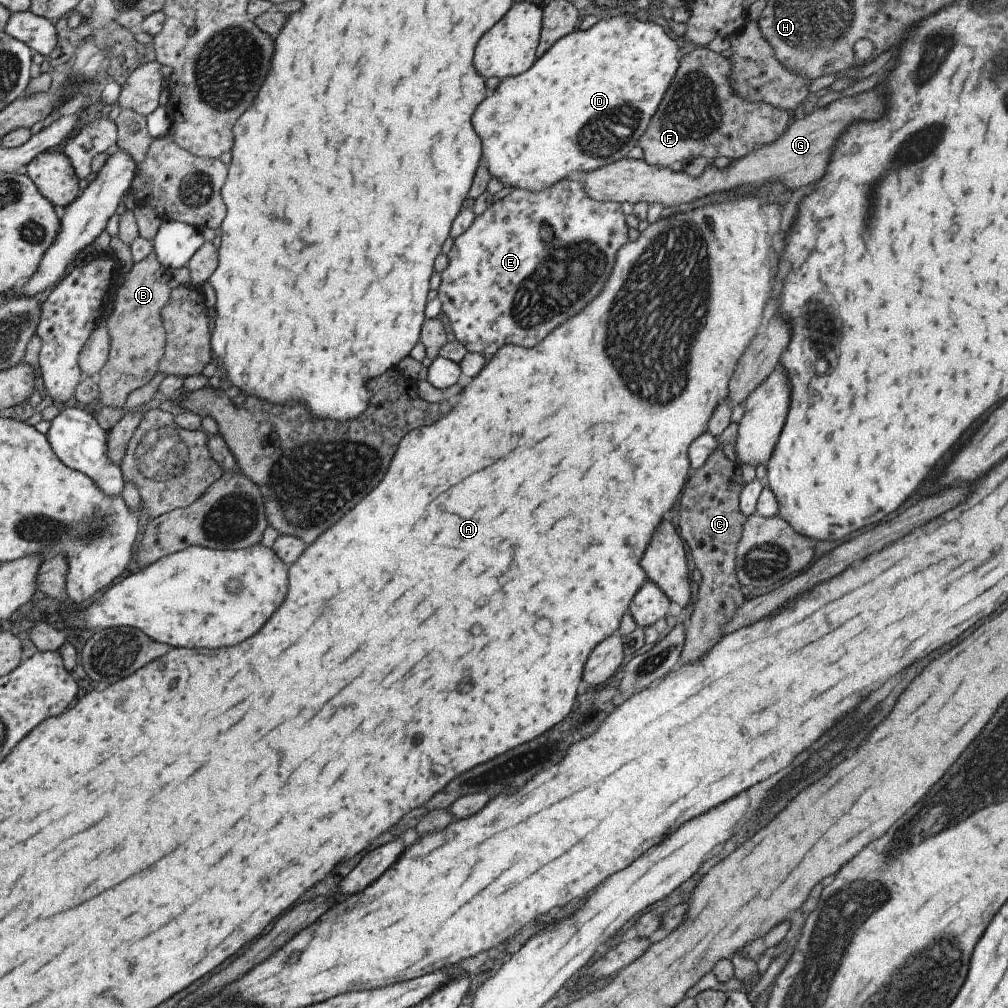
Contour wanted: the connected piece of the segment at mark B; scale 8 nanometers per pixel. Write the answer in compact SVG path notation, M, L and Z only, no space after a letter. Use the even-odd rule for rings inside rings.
M153 250L142 261L133 263L130 270L119 282L115 292L115 300L110 305L106 316L106 328L110 336L110 349L105 364L98 370L95 381L98 385L99 397L89 404L96 412L103 406L121 407L126 396L135 388L145 386L153 374L158 371L159 361L162 360L166 334L160 310L167 304L172 289L169 283L171 270L165 268L155 256Z

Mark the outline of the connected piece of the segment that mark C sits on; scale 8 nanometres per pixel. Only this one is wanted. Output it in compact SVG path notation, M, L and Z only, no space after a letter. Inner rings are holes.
M717 441L709 456L695 474L683 483L679 493L677 526L680 538L687 544L694 566L699 570L701 580L697 588L697 599L689 617L689 626L684 634L679 664L697 662L707 650L717 644L723 636L722 629L734 617L735 611L745 602L741 584L735 574L736 544L741 536L745 517L738 507L738 496L744 487L740 466L729 461L721 452Z

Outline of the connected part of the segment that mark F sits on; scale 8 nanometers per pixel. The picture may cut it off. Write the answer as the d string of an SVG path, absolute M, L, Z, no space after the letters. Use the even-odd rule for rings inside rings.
M697 47L678 61L674 77L667 86L651 116L638 146L648 165L669 167L675 162L683 166L697 156L712 161L717 156L731 160L751 149L774 141L789 124L785 109L775 108L763 101L743 100L730 85L732 62L720 53Z

